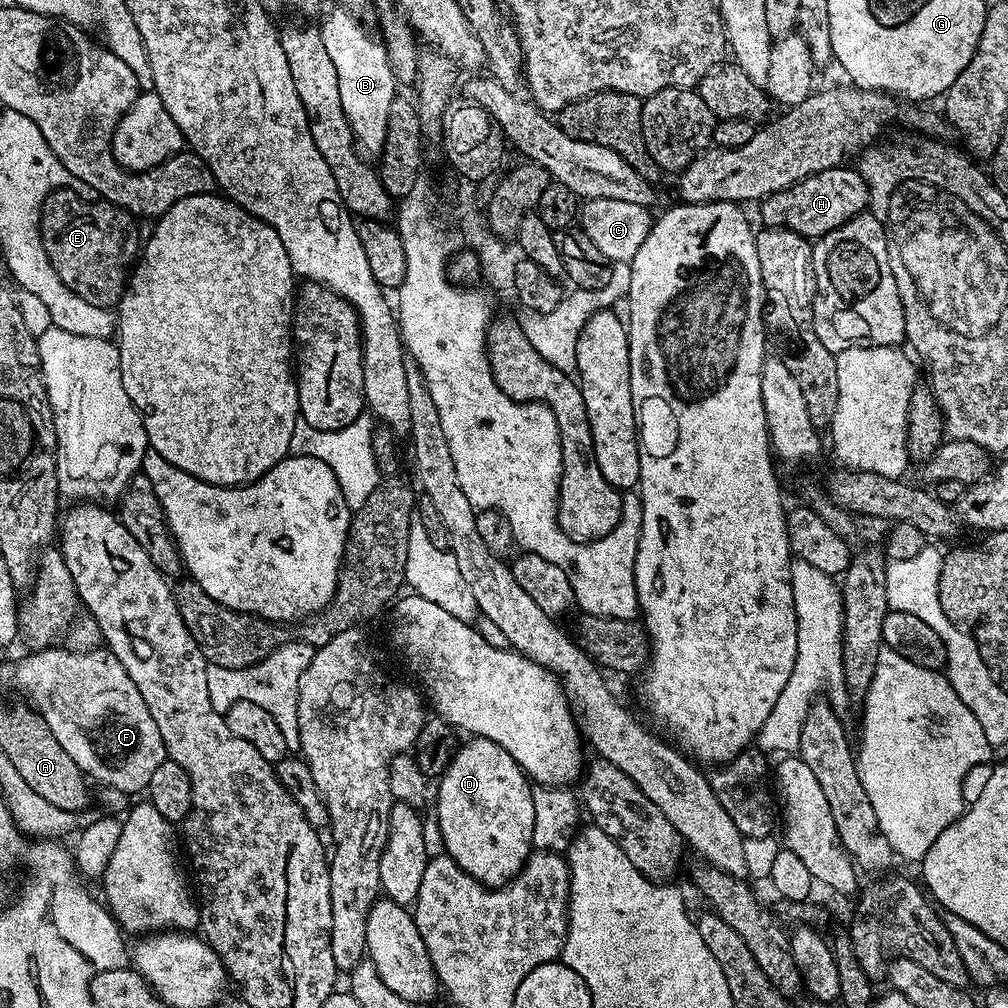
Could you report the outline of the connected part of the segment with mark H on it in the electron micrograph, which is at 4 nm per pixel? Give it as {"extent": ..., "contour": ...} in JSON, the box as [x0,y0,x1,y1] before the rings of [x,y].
{"extent":[759,166,869,238],"contour":[[[841,166],[822,170],[813,176],[784,188],[773,196],[765,196],[759,205],[763,223],[769,228],[789,228],[799,236],[819,238],[840,228],[847,220],[861,215],[869,207],[868,183],[862,179],[855,167]]]}

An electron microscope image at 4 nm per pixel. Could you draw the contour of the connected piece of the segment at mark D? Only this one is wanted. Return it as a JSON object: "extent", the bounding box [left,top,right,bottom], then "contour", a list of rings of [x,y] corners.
{"extent":[434,738,534,888],"contour":[[[479,738],[469,739],[469,744],[461,743],[457,747],[456,753],[452,755],[452,760],[448,763],[448,768],[444,771],[443,776],[439,777],[437,786],[434,788],[434,804],[436,800],[436,824],[440,827],[440,840],[444,843],[443,851],[451,860],[458,862],[458,866],[462,866],[462,870],[466,870],[466,874],[470,874],[479,884],[484,884],[488,888],[503,888],[515,878],[524,868],[524,863],[528,861],[528,857],[532,855],[534,849],[532,845],[532,835],[534,834],[534,805],[532,799],[532,787],[524,771],[518,766],[518,762],[514,762],[514,758],[510,758],[510,754],[506,754],[506,750],[502,750],[502,746],[498,746],[489,740]]]}

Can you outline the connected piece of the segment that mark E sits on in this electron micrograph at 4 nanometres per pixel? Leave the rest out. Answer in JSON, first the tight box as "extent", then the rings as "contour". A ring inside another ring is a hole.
{"extent":[40,186,142,309],"contour":[[[60,186],[49,192],[48,197],[44,199],[44,209],[40,211],[40,237],[44,243],[44,253],[48,256],[50,263],[53,264],[58,278],[60,278],[74,294],[78,294],[78,297],[84,300],[85,305],[91,306],[91,304],[93,304],[96,308],[115,309],[117,305],[119,305],[120,299],[124,296],[125,287],[130,279],[130,269],[137,263],[138,253],[142,248],[142,241],[136,229],[137,221],[131,212],[125,212],[123,208],[117,208],[115,204],[109,204],[107,202],[95,202],[96,204],[91,204],[88,200],[79,200],[70,189],[64,187],[65,186]]]}

